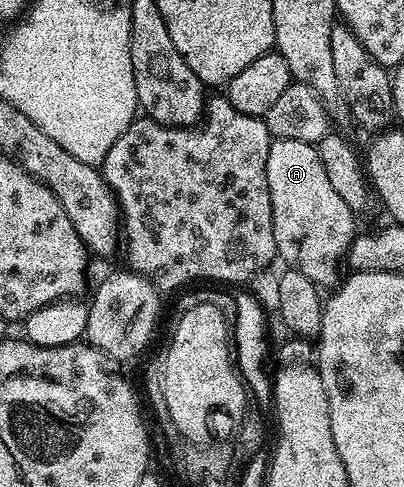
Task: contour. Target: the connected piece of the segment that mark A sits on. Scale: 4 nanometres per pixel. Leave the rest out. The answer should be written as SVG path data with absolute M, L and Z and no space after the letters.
M275 139L266 160L266 180L272 201L277 255L284 257L291 269L302 272L317 284L335 283L336 261L347 255L356 238L358 218L346 200L334 192L319 149L311 142Z

